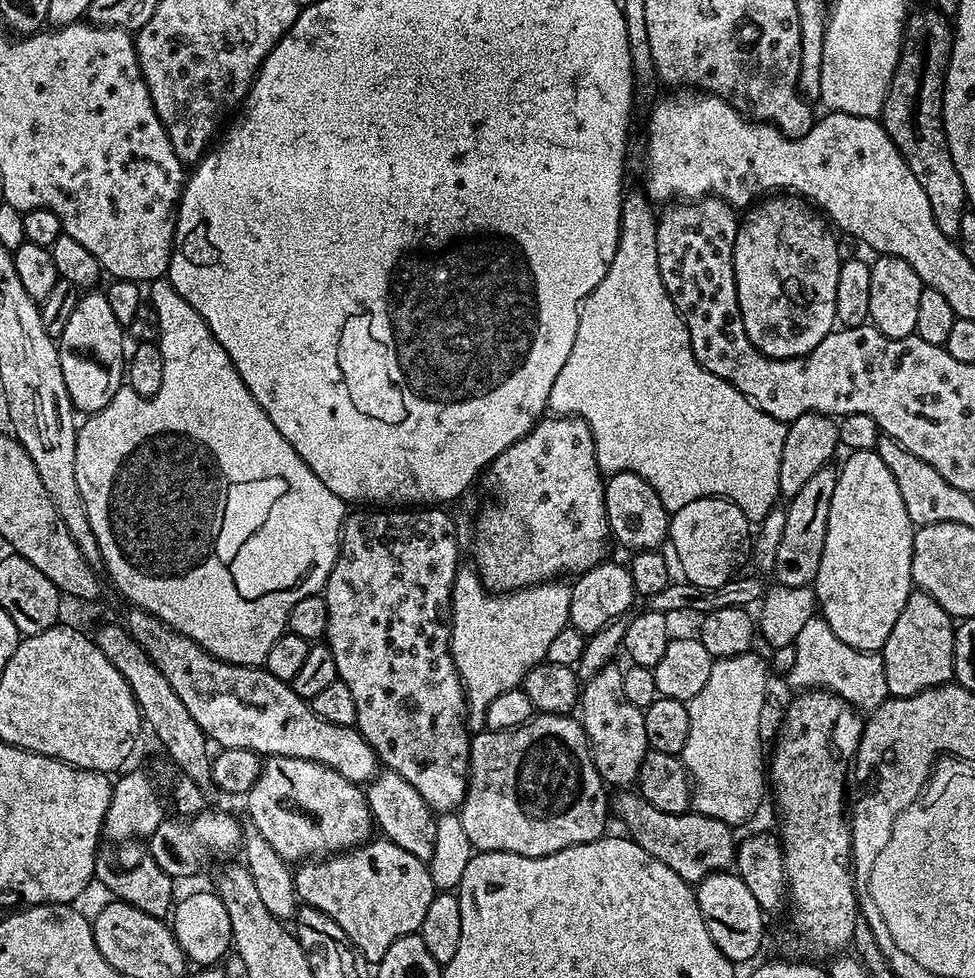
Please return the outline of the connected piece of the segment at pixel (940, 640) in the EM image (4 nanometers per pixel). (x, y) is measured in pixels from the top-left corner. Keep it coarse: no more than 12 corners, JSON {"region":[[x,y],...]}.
{"region":[[911,592],[882,642],[889,697],[954,676],[954,620]]}

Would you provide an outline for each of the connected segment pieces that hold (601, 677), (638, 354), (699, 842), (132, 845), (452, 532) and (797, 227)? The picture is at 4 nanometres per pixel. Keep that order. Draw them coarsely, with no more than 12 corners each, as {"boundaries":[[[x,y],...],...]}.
{"boundaries":[[[606,664],[578,719],[609,787],[633,785],[649,751],[643,709]],[[629,191],[548,408],[762,522],[788,424],[694,358]],[[632,790],[614,800],[627,835],[695,886],[733,867],[731,827],[666,814]],[[125,840],[97,851],[95,879],[115,899],[167,917],[173,877]],[[440,506],[349,511],[326,643],[357,732],[437,814],[472,742]],[[796,194],[739,221],[738,306],[764,356],[837,323],[842,255]]]}

